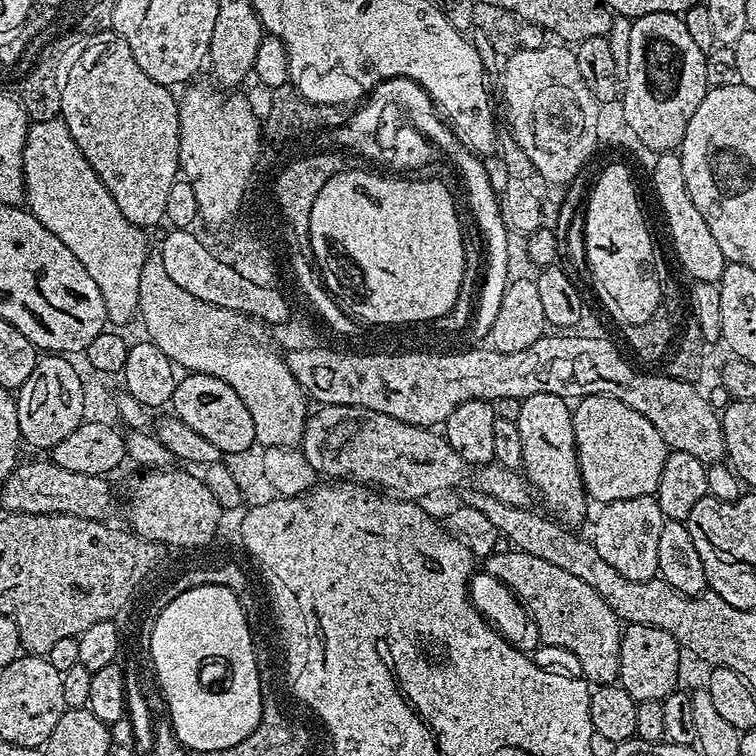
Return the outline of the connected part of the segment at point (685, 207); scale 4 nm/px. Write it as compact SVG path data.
M675 151L661 152L652 164L652 188L656 191L656 200L664 211L664 220L668 223L668 236L672 239L672 248L676 251L676 260L684 267L684 272L692 276L693 281L701 280L715 284L724 273L725 258L714 234L710 234L710 226L706 226L706 218L698 214L698 206L694 206L694 198L690 198L690 190L686 190L686 178L682 178L682 162Z

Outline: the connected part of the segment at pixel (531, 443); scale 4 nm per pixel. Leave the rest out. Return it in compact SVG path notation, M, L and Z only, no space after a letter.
M534 394L520 401L520 413L516 419L518 434L522 434L522 471L539 499L540 496L544 499L549 508L547 511L565 526L576 526L583 518L586 501L580 463L576 457L572 414L569 401L554 394Z

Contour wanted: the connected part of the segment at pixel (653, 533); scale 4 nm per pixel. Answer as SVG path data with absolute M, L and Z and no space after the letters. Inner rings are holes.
M655 495L643 496L642 498L626 498L622 502L610 502L599 509L596 516L596 525L592 528L590 539L598 550L598 554L604 561L614 566L622 578L630 578L634 582L654 580L658 576L658 538L662 534L664 515L658 506Z

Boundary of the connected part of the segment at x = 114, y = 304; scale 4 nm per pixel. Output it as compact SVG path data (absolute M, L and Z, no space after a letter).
M63 119L37 120L29 123L28 137L24 147L24 190L27 207L54 234L74 253L74 258L86 266L90 278L98 282L98 290L102 290L104 301L108 307L108 318L113 325L128 324L137 319L140 311L138 298L138 280L142 278L142 266L150 255L150 248L144 241L145 233L136 225L131 224L122 214L118 202L106 190L102 178L86 162L82 150L78 150L78 142L70 138L70 130L65 126Z

